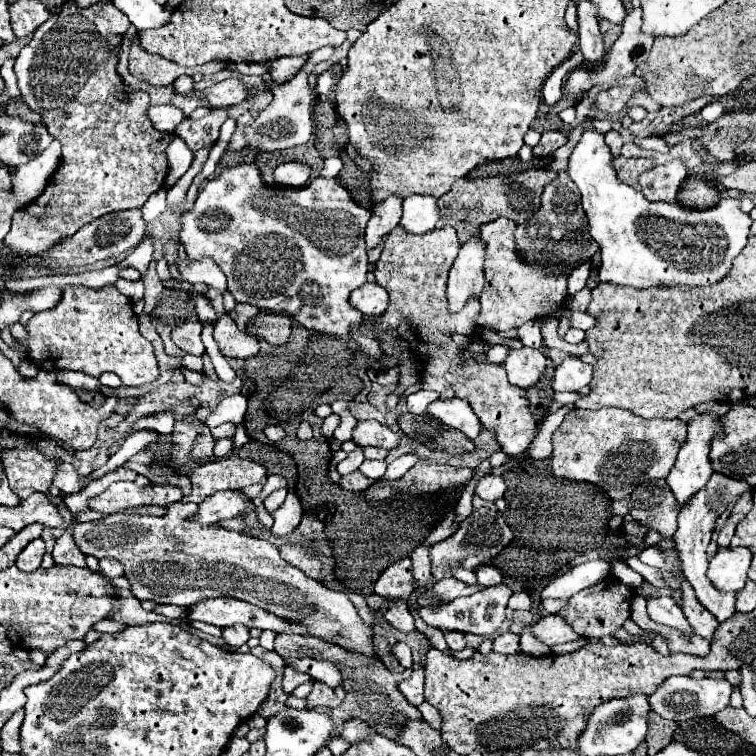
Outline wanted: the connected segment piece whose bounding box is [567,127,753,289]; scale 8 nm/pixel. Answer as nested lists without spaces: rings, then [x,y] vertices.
[[[585,127],[581,141],[569,157],[567,173],[581,191],[589,233],[601,247],[601,283],[609,281],[637,289],[653,285],[713,285],[729,273],[733,257],[739,255],[747,243],[753,221],[749,213],[739,209],[737,199],[721,199],[715,207],[705,211],[691,211],[671,203],[675,201],[681,181],[687,177],[683,159],[673,159],[645,171],[639,177],[641,195],[641,191],[617,179],[613,155],[603,133]]]

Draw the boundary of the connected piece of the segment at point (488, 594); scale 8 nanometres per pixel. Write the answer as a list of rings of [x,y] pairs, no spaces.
[[[495,585],[495,587],[487,587],[481,589],[469,597],[459,597],[451,603],[443,603],[439,607],[421,607],[419,615],[423,617],[423,621],[431,627],[437,629],[449,629],[449,631],[461,631],[461,633],[477,633],[477,635],[491,635],[495,633],[503,619],[505,619],[505,609],[507,609],[507,601],[511,597],[511,589],[507,585]]]

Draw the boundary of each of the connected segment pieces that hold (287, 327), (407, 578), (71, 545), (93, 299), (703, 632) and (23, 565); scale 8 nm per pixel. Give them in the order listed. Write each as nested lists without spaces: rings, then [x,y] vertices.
[[[261,311],[257,317],[251,319],[247,331],[259,339],[269,341],[271,345],[283,345],[291,333],[291,317],[281,313]]]
[[[399,559],[379,575],[375,581],[375,593],[385,599],[409,599],[413,593],[411,581],[411,559]]]
[[[73,517],[71,525],[67,527],[67,531],[57,539],[57,543],[53,547],[53,559],[55,559],[57,565],[77,565],[77,567],[85,567],[87,565],[77,541],[73,539],[73,529],[77,525],[79,525],[79,521]]]
[[[67,285],[63,289],[61,301],[47,311],[35,313],[31,321],[27,323],[29,341],[23,341],[29,347],[29,359],[40,370],[58,371],[73,369],[73,371],[85,371],[93,377],[99,377],[105,371],[117,373],[123,381],[123,385],[145,385],[159,377],[159,365],[153,351],[153,345],[141,335],[137,315],[133,313],[133,303],[129,297],[125,297],[115,285],[107,285],[103,289],[91,289],[81,285]]]
[[[675,569],[673,573],[675,573],[675,575],[679,577],[679,581],[681,581],[681,593],[683,593],[683,595],[681,595],[681,601],[683,601],[683,603],[681,603],[681,605],[683,605],[683,613],[685,613],[685,617],[687,617],[687,621],[691,623],[691,627],[695,629],[697,635],[701,635],[703,639],[711,641],[713,635],[715,635],[715,629],[719,627],[719,621],[715,619],[715,615],[711,615],[711,613],[699,603],[693,587],[687,583],[687,579],[681,575],[681,571]]]
[[[39,537],[31,541],[19,555],[17,555],[17,567],[21,571],[35,571],[41,567],[41,559],[45,555],[45,541]]]

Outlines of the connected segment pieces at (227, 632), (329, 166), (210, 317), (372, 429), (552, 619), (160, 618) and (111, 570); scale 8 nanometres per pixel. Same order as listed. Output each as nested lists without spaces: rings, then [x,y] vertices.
[[[231,625],[223,629],[223,639],[231,645],[231,647],[241,647],[249,641],[249,629],[245,625]]]
[[[339,157],[325,159],[325,167],[323,167],[323,171],[321,171],[321,177],[325,177],[325,179],[333,179],[333,177],[341,171],[341,167],[343,167],[343,161],[341,161]]]
[[[193,297],[195,299],[195,309],[197,309],[197,315],[199,315],[199,321],[201,323],[207,323],[207,321],[217,321],[217,315],[215,315],[215,311],[213,311],[213,307],[205,301],[205,299],[201,299],[201,297]]]
[[[357,421],[353,429],[353,441],[361,447],[375,445],[375,447],[391,449],[399,445],[399,435],[379,421]]]
[[[557,615],[541,617],[537,623],[529,623],[529,625],[527,623],[511,623],[511,627],[509,627],[509,631],[515,635],[521,635],[525,629],[529,629],[541,643],[545,643],[549,647],[579,639],[579,635],[565,623],[565,619],[561,619]]]
[[[115,589],[115,595],[121,597],[121,609],[119,609],[117,613],[111,613],[111,615],[109,615],[109,617],[115,619],[115,621],[121,621],[121,623],[125,623],[126,626],[139,626],[146,623],[171,621],[171,619],[167,619],[163,615],[143,611],[141,601],[135,599],[131,593],[123,593],[123,589]]]
[[[101,559],[99,567],[101,567],[101,573],[107,577],[125,577],[123,565],[117,559]]]

